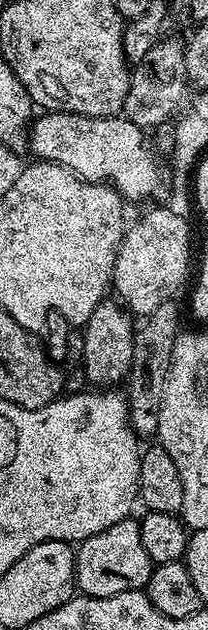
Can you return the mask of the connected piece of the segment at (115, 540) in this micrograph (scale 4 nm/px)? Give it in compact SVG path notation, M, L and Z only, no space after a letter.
M127 519L112 523L108 531L92 535L77 546L74 559L74 580L79 594L88 597L111 597L133 589L145 590L152 562L144 551L144 539L140 539L140 524Z

